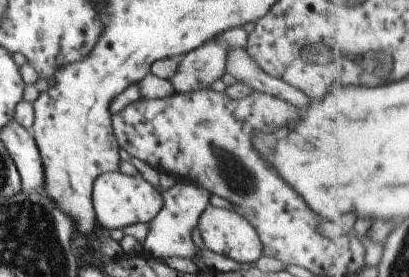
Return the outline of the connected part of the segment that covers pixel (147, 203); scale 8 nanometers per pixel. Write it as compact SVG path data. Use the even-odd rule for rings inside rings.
M119 170L99 175L92 186L92 205L94 219L106 231L112 229L124 230L125 227L139 223L149 224L163 208L164 191L147 183L141 174L124 175Z

